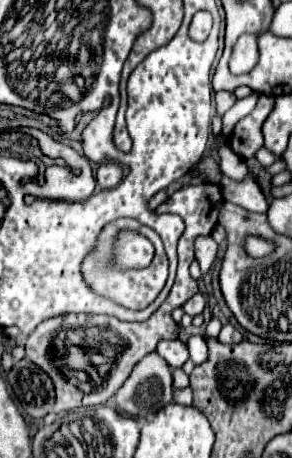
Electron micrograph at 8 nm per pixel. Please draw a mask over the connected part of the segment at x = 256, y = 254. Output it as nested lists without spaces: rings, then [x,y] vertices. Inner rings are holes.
[[[248,235],[244,239],[244,251],[248,257],[252,259],[262,259],[262,257],[268,257],[270,253],[274,253],[276,245],[268,239],[262,239],[262,237],[256,237],[256,235]]]

